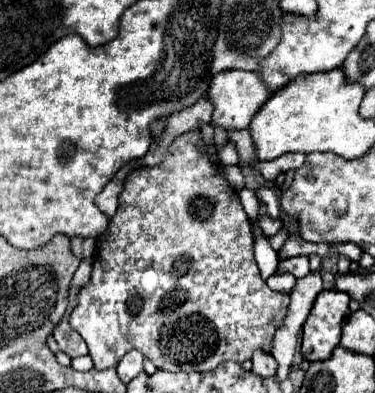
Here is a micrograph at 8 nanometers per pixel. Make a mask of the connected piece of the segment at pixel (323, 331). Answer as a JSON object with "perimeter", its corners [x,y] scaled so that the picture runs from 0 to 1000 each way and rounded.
{"perimeter":[[[861,738],[845,753],[835,789],[808,824],[803,896],[824,921],[872,916],[883,906],[883,891],[904,875],[909,830],[936,799],[931,763],[931,748],[904,738]]]}

